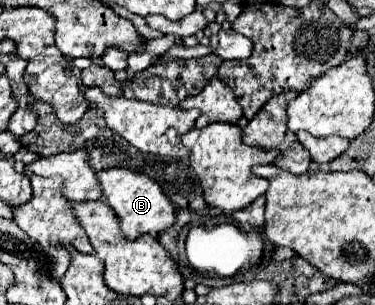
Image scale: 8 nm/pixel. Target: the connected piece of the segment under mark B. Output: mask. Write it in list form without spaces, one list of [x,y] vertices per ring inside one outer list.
[[[105,169],[105,171],[97,173],[97,181],[103,189],[105,203],[115,211],[115,215],[119,219],[119,227],[121,227],[125,239],[133,241],[135,237],[139,237],[143,233],[157,235],[175,223],[177,207],[163,195],[159,183],[153,181],[151,177],[131,173],[125,169]]]

